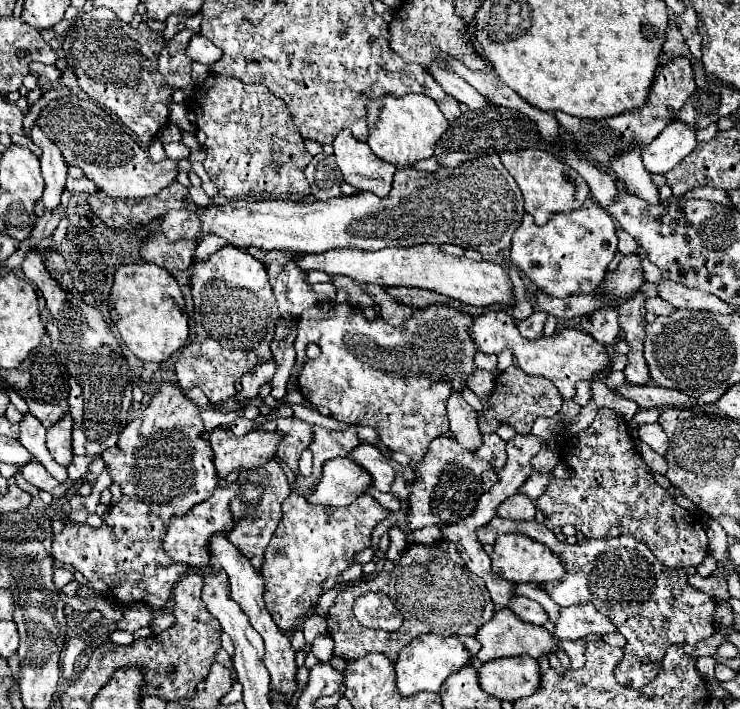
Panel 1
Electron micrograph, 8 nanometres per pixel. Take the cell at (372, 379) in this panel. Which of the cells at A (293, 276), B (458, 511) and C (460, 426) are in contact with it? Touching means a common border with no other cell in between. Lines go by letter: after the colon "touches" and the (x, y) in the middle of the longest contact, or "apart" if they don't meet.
A: touches (305, 309)
B: touches (429, 445)
C: touches (446, 408)

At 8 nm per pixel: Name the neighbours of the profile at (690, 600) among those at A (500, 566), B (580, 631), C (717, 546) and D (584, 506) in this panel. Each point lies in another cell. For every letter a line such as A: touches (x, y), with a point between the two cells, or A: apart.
A: touches (541, 542)
B: touches (597, 610)
C: apart
D: touches (644, 543)

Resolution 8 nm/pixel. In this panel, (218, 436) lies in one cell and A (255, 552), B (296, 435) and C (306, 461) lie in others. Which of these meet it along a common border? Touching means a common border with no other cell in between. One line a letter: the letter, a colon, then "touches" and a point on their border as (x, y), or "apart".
A: touches (256, 467)
B: touches (279, 442)
C: apart

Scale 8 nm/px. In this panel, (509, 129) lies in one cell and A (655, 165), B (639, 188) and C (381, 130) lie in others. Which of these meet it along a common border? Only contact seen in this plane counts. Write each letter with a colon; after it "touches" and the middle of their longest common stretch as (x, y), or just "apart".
A: apart
B: apart
C: touches (440, 138)

